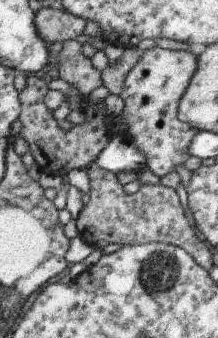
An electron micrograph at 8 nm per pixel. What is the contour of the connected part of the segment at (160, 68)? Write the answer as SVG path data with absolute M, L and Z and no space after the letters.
M157 46L145 50L145 55L127 74L120 95L124 102L120 116L126 124L126 136L133 140L137 149L143 151L147 157L146 172L163 177L174 171L175 167L183 166L187 158L193 156L189 153L189 145L201 130L180 118L180 105L196 74L199 62L199 56L191 51L163 49Z

